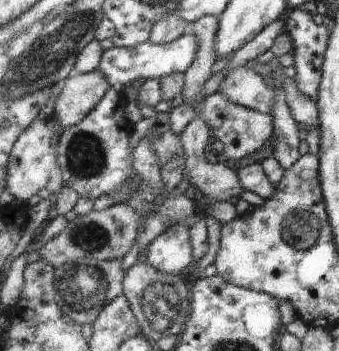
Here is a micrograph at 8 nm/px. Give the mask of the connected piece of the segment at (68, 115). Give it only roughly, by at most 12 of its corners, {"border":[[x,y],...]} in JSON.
{"border":[[100,70],[63,84],[53,117],[80,124],[112,87]]}

